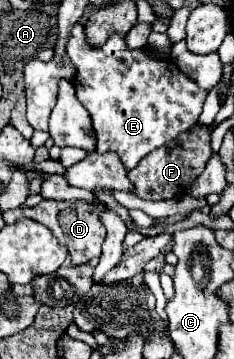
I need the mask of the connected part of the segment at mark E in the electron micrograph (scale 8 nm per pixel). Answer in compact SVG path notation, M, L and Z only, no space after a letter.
M74 24L66 52L78 68L74 78L76 98L90 112L98 138L96 152L116 152L126 170L136 168L146 154L186 132L202 114L206 90L186 78L170 60L154 60L146 50L126 50L120 34L108 38L102 48L92 48L86 46L84 26Z

